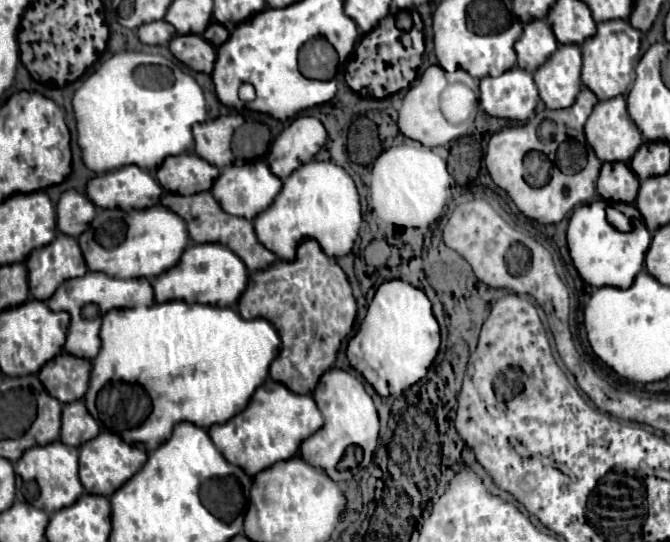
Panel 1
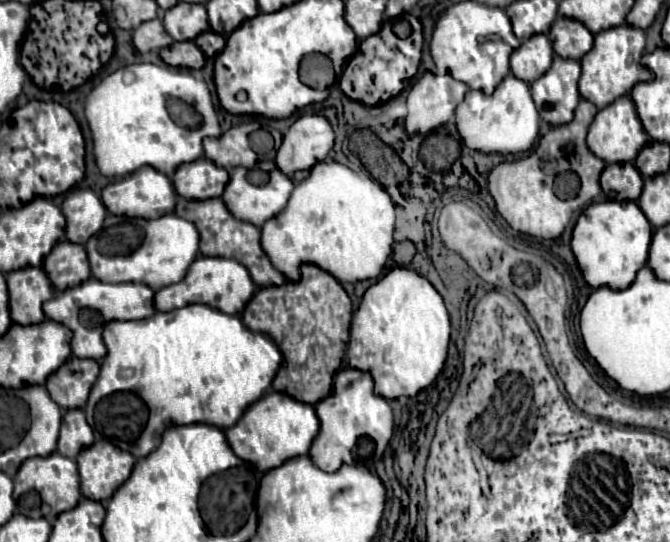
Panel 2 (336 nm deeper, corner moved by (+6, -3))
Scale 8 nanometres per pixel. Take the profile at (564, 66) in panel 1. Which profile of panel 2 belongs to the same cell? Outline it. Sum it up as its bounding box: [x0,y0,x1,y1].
[530,56,580,126]

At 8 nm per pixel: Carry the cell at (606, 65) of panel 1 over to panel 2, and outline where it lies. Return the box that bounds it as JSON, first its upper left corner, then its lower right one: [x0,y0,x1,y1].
[578,24,650,108]

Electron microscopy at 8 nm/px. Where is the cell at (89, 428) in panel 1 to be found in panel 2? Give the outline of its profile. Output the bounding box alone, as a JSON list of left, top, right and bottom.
[58,410,94,460]

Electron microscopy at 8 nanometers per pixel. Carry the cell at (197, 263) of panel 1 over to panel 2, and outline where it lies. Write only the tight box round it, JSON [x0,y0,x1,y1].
[154,256,256,316]

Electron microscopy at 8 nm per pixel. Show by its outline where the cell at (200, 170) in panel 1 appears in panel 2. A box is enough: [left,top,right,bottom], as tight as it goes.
[172,158,228,200]

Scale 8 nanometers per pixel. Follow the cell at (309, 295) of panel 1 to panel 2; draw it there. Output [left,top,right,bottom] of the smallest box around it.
[242,264,352,404]

